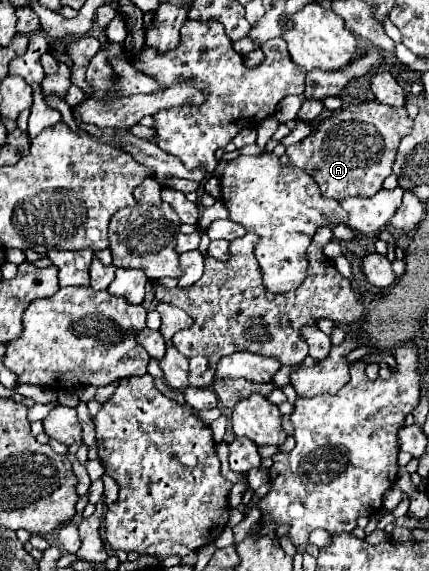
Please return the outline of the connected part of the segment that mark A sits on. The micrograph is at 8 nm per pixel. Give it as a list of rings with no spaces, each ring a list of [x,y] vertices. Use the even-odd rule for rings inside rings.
[[[364,102],[322,120],[318,132],[312,132],[306,140],[292,144],[286,154],[290,156],[290,166],[306,170],[326,198],[344,200],[348,196],[372,196],[392,174],[398,144],[406,134],[410,134],[410,130],[412,120],[404,106],[398,110],[380,102]]]

